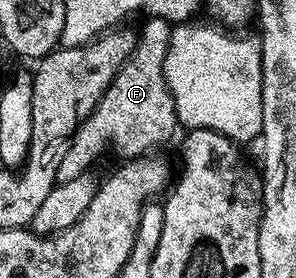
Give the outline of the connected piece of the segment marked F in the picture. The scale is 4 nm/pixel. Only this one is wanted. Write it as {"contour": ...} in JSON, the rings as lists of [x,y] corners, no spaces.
{"contour":[[[149,17],[146,22],[148,23],[145,24],[144,31],[142,29],[139,31],[136,48],[131,57],[128,58],[128,63],[121,68],[118,76],[114,76],[110,88],[102,96],[102,100],[97,104],[94,113],[85,122],[81,122],[80,129],[77,130],[75,138],[72,139],[63,164],[63,169],[69,175],[83,175],[87,171],[84,169],[94,165],[96,158],[102,157],[111,146],[121,154],[121,159],[124,160],[147,155],[149,152],[155,151],[152,150],[155,146],[170,141],[172,133],[178,130],[174,100],[170,96],[168,85],[164,79],[164,61],[170,44],[172,26],[164,18]]]}

